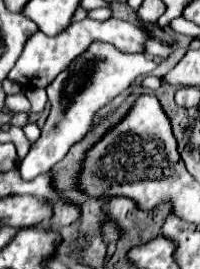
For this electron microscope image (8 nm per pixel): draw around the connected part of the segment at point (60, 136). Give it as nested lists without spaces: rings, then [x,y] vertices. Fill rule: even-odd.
[[[99,42],[93,44],[77,62],[73,62],[73,66],[69,66],[69,70],[61,72],[53,84],[47,86],[51,112],[43,126],[41,138],[31,146],[29,154],[19,164],[21,178],[33,180],[35,176],[49,172],[57,162],[65,158],[69,148],[87,134],[89,124],[101,106],[111,102],[137,78],[149,76],[155,68],[157,64],[145,54],[121,54],[119,50],[113,50],[113,46]]]

